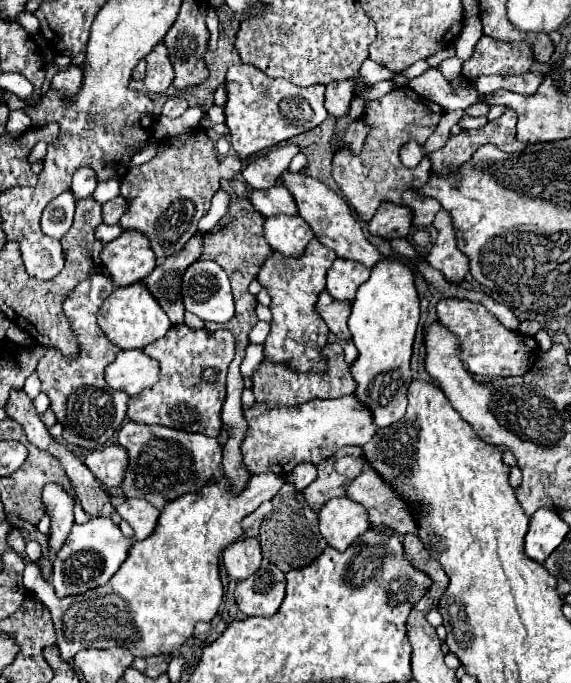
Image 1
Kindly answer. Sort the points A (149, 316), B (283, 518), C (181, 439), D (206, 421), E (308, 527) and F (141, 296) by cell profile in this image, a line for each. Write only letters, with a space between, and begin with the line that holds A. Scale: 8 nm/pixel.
A F
B E
C
D

